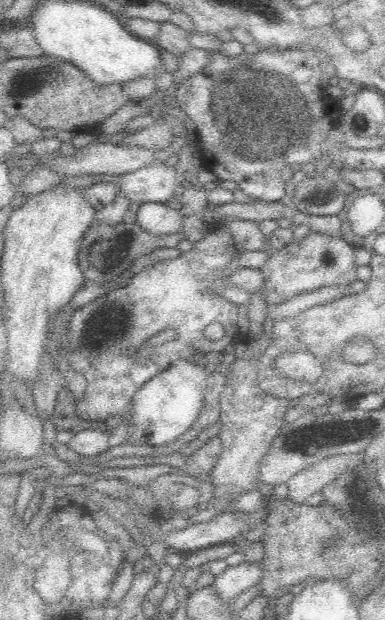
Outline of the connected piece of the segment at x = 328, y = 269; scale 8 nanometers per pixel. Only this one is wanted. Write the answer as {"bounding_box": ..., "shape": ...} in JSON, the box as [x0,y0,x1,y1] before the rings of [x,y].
{"bounding_box":[260,231,358,306],"shape":[[[309,231],[304,239],[295,239],[292,243],[280,247],[277,255],[269,256],[269,261],[260,270],[264,277],[260,294],[272,306],[289,297],[295,297],[299,293],[315,291],[319,287],[353,283],[357,279],[355,271],[358,267],[355,251],[356,248],[347,244],[343,239]]]}

